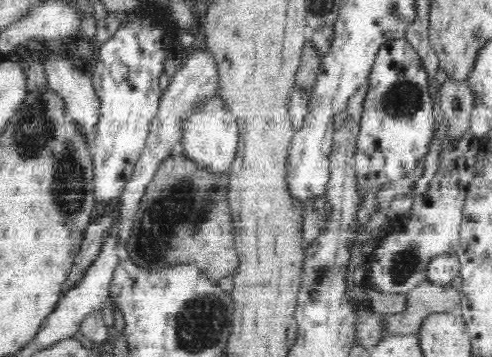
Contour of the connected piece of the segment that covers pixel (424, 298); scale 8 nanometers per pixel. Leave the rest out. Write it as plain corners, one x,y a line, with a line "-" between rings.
422,282
406,296
406,308
398,314
382,318
384,337
390,335
417,335
422,322
432,313
455,312
461,303
460,290
450,285

